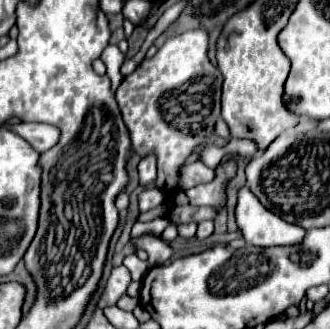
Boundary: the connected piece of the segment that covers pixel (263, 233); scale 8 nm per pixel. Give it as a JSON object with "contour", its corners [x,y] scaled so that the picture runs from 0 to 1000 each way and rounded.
{"contour":[[[748,571],[724,578],[712,657],[742,736],[767,748],[894,748],[912,742],[930,717],[912,687],[876,681],[797,632],[791,614]]]}

